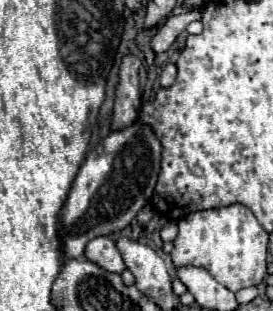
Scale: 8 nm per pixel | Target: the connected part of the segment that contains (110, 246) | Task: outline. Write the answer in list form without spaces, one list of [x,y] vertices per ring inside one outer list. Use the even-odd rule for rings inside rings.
[[[98,236],[98,238],[90,240],[86,246],[86,258],[90,262],[102,266],[108,272],[122,274],[126,270],[122,254],[118,252],[114,238],[108,238],[108,236]]]

